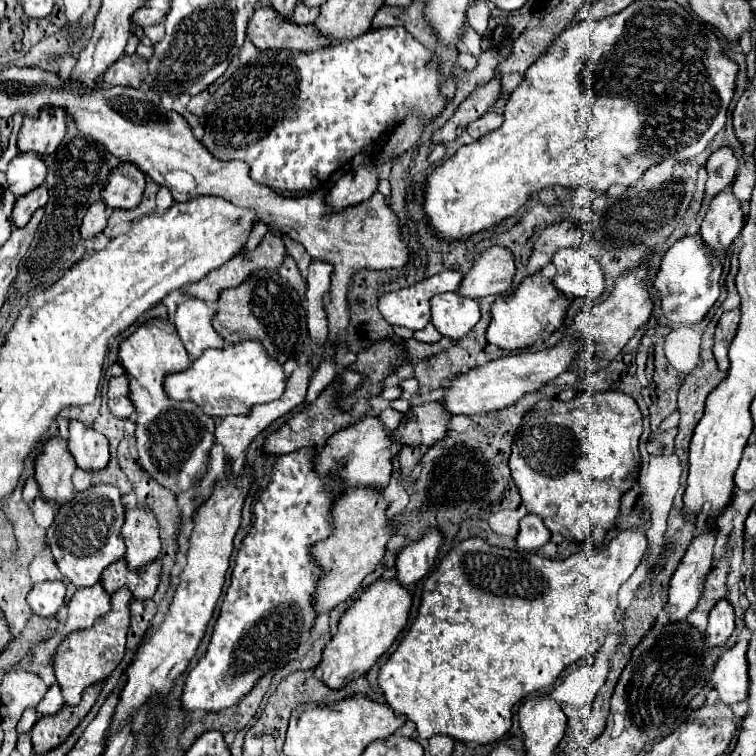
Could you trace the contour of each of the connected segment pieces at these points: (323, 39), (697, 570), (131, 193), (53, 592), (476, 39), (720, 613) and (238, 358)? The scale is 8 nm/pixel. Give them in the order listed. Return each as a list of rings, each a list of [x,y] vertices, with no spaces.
[[[258,6],[248,22],[248,40],[254,42],[258,50],[290,48],[302,52],[328,46],[330,42],[330,38],[320,34],[314,24],[294,24],[288,18],[276,16],[276,10],[264,6]]]
[[[702,530],[698,538],[688,546],[684,558],[680,560],[672,580],[670,598],[666,604],[666,614],[670,622],[686,620],[686,616],[696,608],[700,594],[704,592],[704,580],[712,564],[712,548],[716,542],[716,532]]]
[[[122,162],[116,168],[112,168],[108,184],[102,190],[102,198],[108,204],[108,208],[132,210],[140,204],[144,184],[146,176],[140,172],[140,168],[132,162]]]
[[[60,580],[54,582],[40,582],[28,594],[28,604],[34,614],[38,616],[54,616],[64,606],[66,586]]]
[[[470,26],[464,28],[462,44],[464,44],[464,48],[466,48],[472,56],[476,56],[476,58],[480,56],[480,34],[478,34],[474,28],[470,28]]]
[[[718,600],[708,616],[708,628],[704,634],[704,642],[710,648],[722,646],[734,630],[734,610],[728,600]]]
[[[242,340],[228,344],[222,350],[206,350],[184,372],[170,374],[164,380],[164,388],[174,400],[192,400],[204,408],[208,416],[248,414],[254,404],[278,400],[284,394],[288,374],[284,366],[274,360],[258,340]]]

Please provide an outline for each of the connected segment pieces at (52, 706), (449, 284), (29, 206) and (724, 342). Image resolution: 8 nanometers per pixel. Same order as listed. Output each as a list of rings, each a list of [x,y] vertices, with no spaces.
[[[52,684],[42,700],[42,704],[36,708],[40,714],[52,714],[56,710],[60,710],[64,704],[64,698],[62,698],[62,690],[58,684]]]
[[[446,270],[428,276],[412,286],[384,292],[378,298],[378,310],[384,320],[392,326],[404,326],[410,330],[422,330],[430,322],[428,300],[440,292],[456,292],[462,274],[456,270]]]
[[[38,186],[36,190],[32,190],[30,194],[24,194],[20,196],[16,202],[14,202],[14,210],[12,210],[12,222],[16,228],[24,228],[28,224],[28,220],[32,218],[32,214],[42,208],[48,200],[48,192],[46,192],[46,186]]]
[[[730,310],[724,312],[722,318],[716,324],[716,336],[714,336],[714,356],[718,362],[718,368],[722,372],[726,372],[730,368],[730,360],[728,360],[728,344],[732,342],[732,338],[736,336],[738,330],[738,322],[740,322],[740,310]]]

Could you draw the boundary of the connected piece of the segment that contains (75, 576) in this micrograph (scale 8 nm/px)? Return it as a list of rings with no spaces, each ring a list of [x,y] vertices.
[[[96,484],[84,492],[78,492],[68,504],[58,508],[52,526],[46,532],[48,546],[54,554],[60,574],[70,580],[76,588],[88,588],[100,582],[106,566],[122,558],[126,552],[122,540],[124,506],[120,502],[120,492],[116,486]]]

